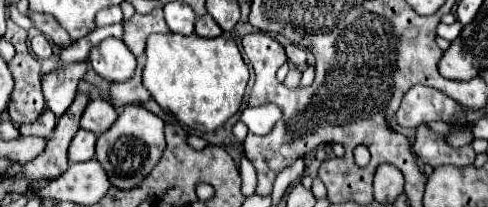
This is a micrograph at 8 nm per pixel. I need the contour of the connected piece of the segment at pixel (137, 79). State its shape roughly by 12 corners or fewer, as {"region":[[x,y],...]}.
{"region":[[141,65],[129,81],[111,85],[111,103],[143,103],[149,91],[141,83]]}

